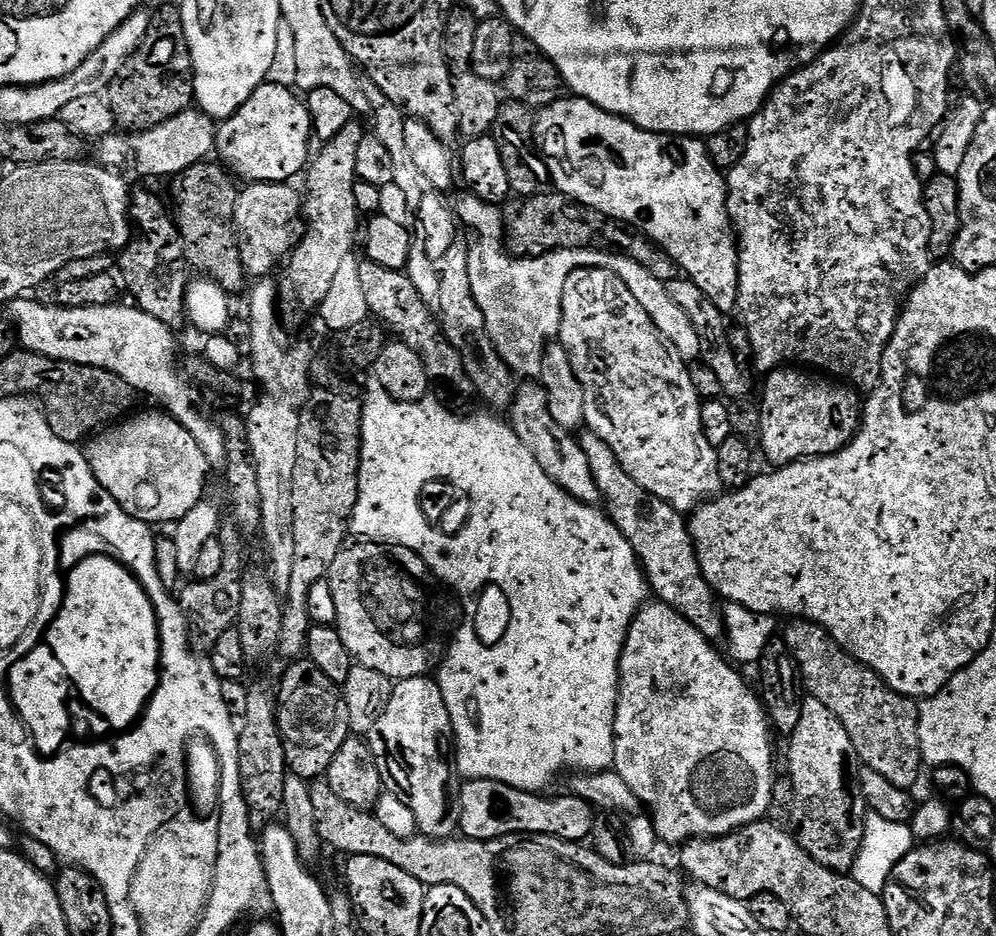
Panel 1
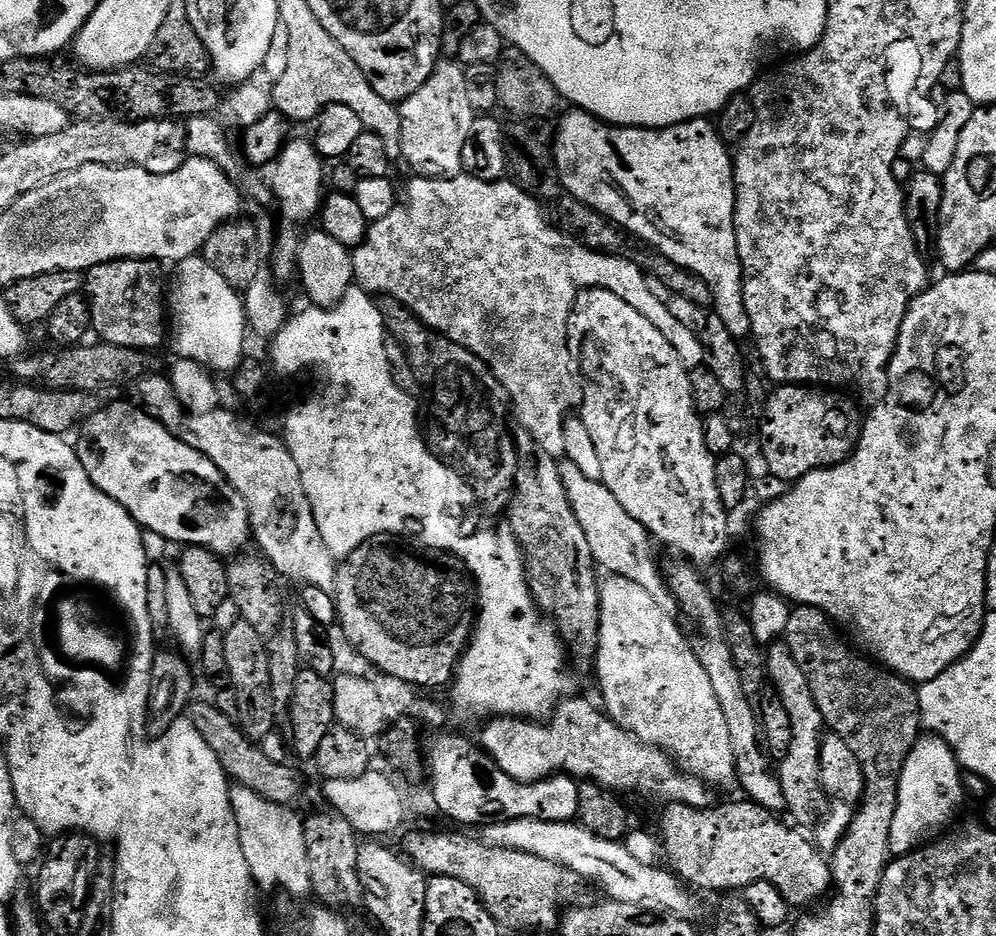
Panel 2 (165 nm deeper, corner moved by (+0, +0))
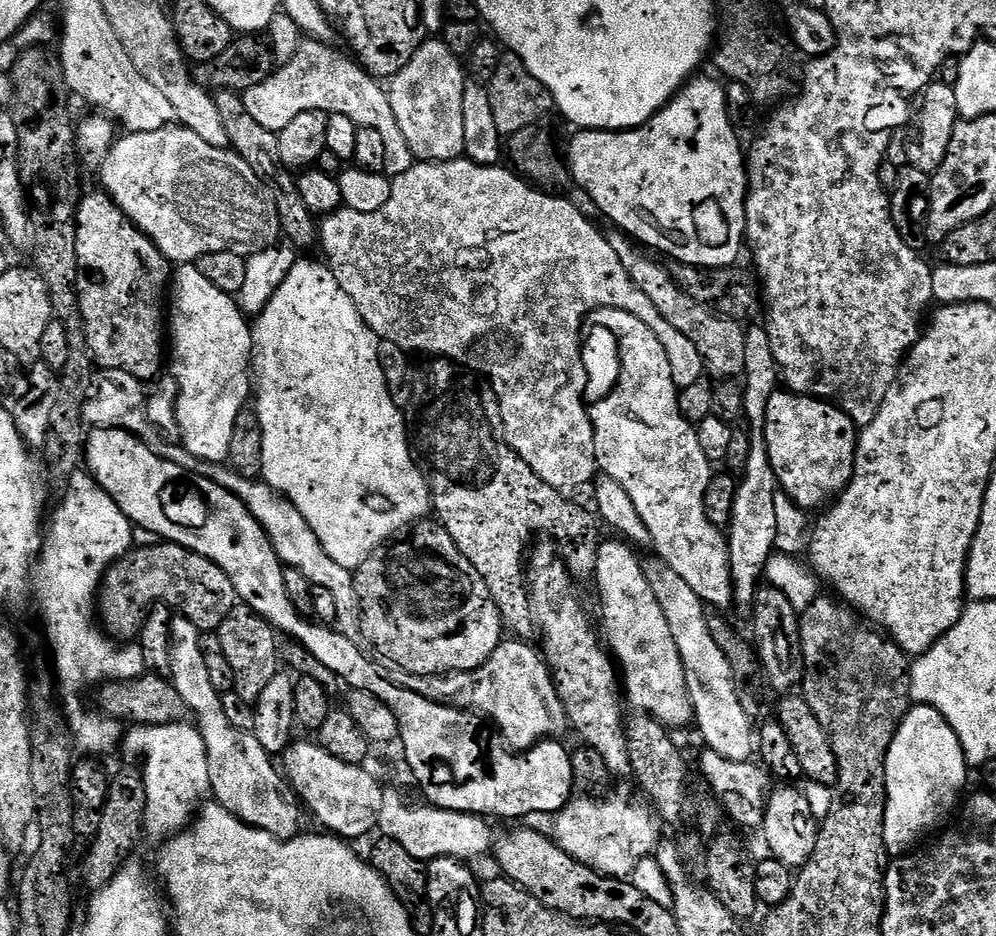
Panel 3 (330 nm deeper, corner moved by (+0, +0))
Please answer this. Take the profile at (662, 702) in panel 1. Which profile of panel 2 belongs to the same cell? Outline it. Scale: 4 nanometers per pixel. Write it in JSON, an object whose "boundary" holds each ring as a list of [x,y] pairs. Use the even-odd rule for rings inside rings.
{"boundary":[[[608,576],[601,583],[600,629],[598,629],[598,638],[596,639],[594,661],[596,660],[596,680],[600,683],[600,696],[604,699],[604,704],[602,703],[603,711],[619,728],[624,728],[630,734],[637,736],[642,742],[646,742],[654,748],[661,748],[663,752],[667,752],[688,775],[698,777],[698,779],[716,790],[732,787],[735,789],[738,784],[736,779],[736,763],[734,762],[734,749],[730,747],[730,729],[726,726],[726,714],[722,714],[722,706],[718,702],[718,697],[714,694],[714,685],[711,684],[706,670],[702,670],[702,662],[696,657],[694,644],[691,644],[684,637],[683,630],[676,625],[675,618],[668,611],[669,609],[665,605],[659,604],[648,591],[642,590],[642,586],[637,586],[636,583],[630,582],[630,578]]]}

